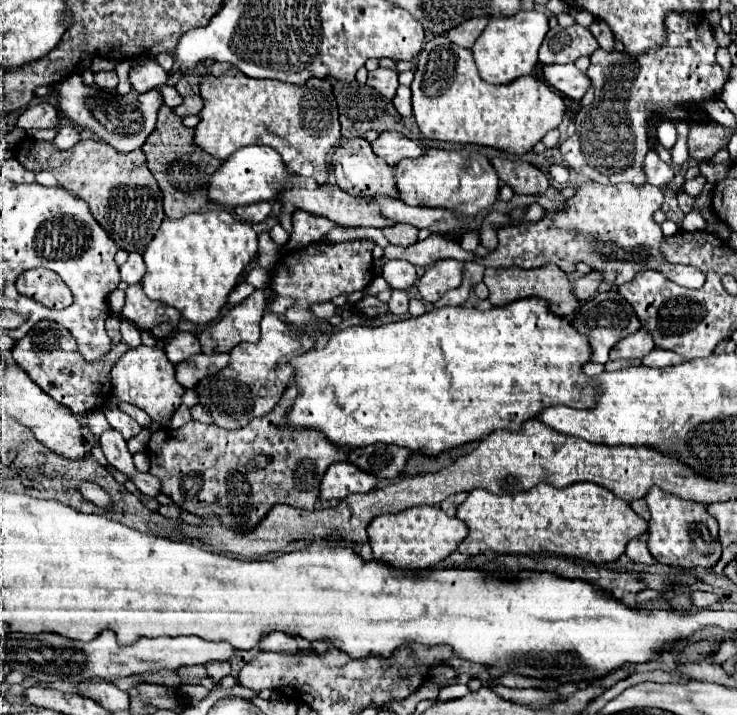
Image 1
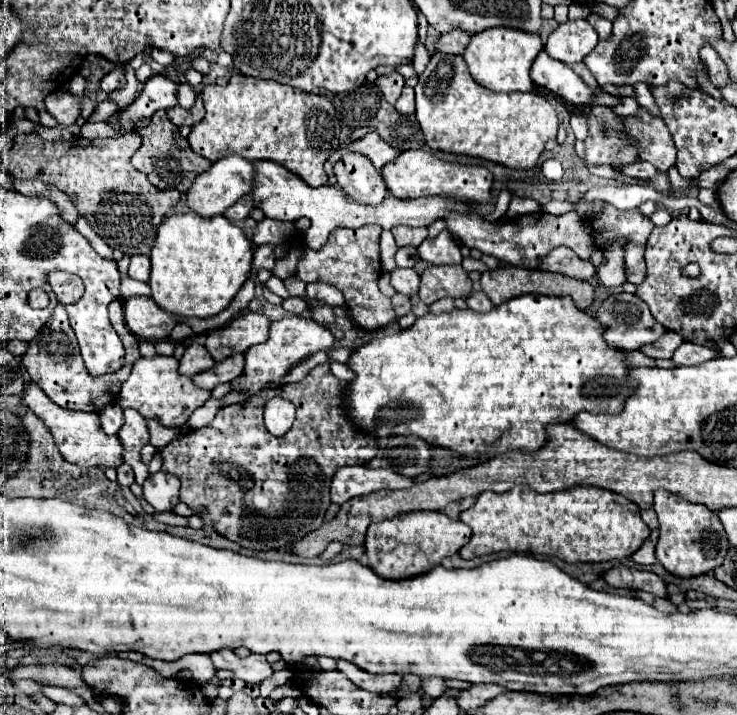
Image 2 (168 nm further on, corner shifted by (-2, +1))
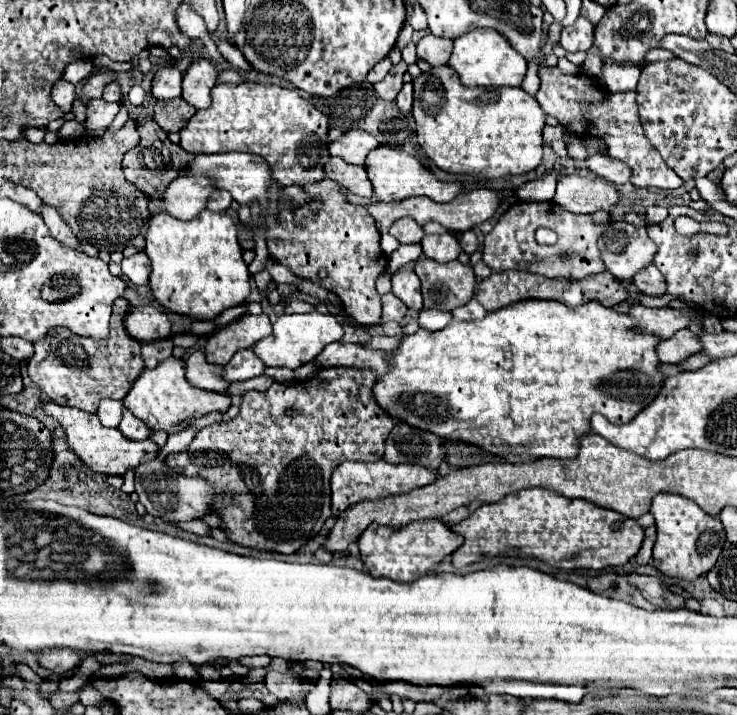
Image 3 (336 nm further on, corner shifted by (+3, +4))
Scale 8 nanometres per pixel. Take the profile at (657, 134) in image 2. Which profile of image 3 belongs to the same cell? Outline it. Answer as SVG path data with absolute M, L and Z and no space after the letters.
M544 68L540 70L540 90L536 94L538 104L550 116L556 116L558 122L568 128L576 136L602 136L608 144L608 154L614 158L624 160L632 168L630 182L640 188L678 188L682 178L664 164L658 150L652 148L650 140L642 132L642 120L638 120L638 104L636 92L622 92L622 94L606 94L602 84L596 84L592 78L584 74L566 76L558 68Z

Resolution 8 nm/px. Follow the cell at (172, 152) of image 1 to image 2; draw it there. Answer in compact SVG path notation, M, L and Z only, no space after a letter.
M157 111L151 117L151 123L147 127L139 127L137 129L139 135L143 137L143 145L137 149L137 153L131 157L131 165L145 173L149 183L157 189L157 191L169 191L169 189L177 189L181 195L187 193L187 189L191 187L191 183L195 181L195 177L203 171L207 171L211 167L209 159L195 155L189 147L189 143L179 135L179 129L167 119L165 111Z

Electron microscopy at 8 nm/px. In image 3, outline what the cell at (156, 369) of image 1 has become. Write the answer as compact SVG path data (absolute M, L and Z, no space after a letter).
M174 356L166 358L162 364L158 364L158 368L144 368L144 372L138 376L138 380L134 380L130 392L122 402L150 430L166 430L168 434L180 432L192 418L204 416L214 410L228 410L230 406L230 398L226 394L194 388L184 378L184 360Z

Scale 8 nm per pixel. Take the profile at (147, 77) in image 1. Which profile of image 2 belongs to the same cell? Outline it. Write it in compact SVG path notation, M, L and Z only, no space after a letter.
M127 63L125 67L125 77L127 77L127 85L123 87L123 89L119 89L119 91L113 91L113 99L111 101L115 101L117 103L117 109L121 111L121 109L125 109L127 105L131 105L135 101L135 93L137 93L137 89L139 89L139 81L135 79L135 71L133 71L133 67Z

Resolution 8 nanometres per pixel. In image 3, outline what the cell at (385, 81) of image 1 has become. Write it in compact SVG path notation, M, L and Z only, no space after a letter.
M404 64L392 66L386 78L374 84L374 90L378 92L378 96L384 100L394 100L402 88L402 74L404 74Z

